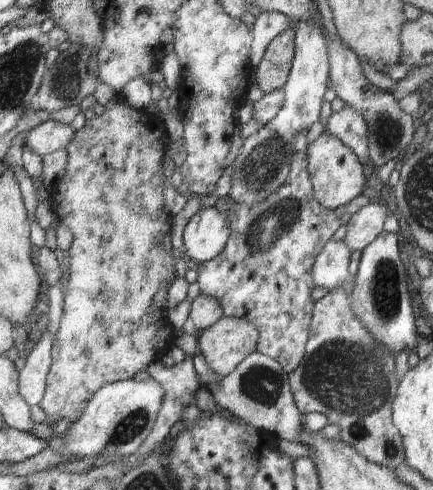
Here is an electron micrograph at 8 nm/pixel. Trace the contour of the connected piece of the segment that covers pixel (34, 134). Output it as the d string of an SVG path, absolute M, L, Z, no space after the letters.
M47 120L26 132L25 143L32 153L44 157L56 150L65 150L74 137L68 124Z

